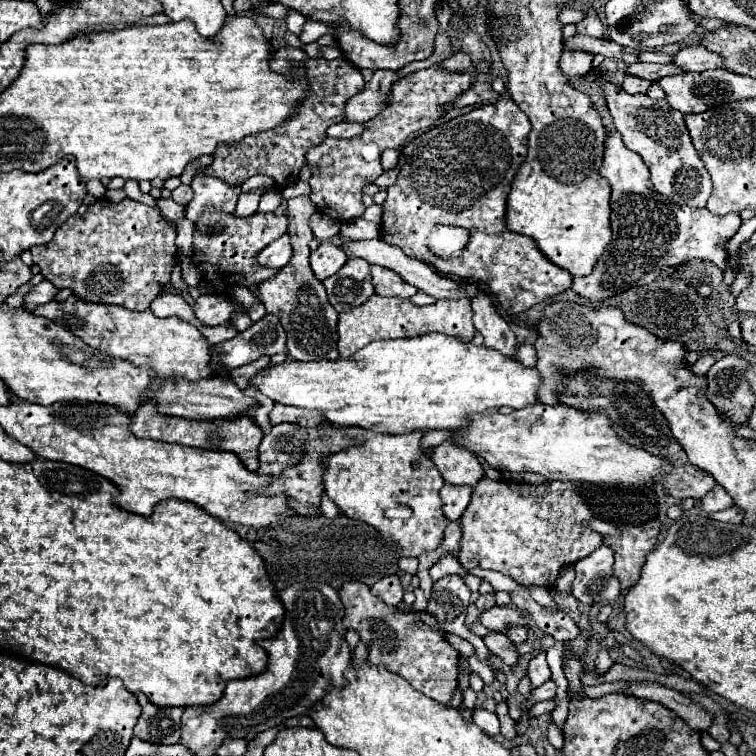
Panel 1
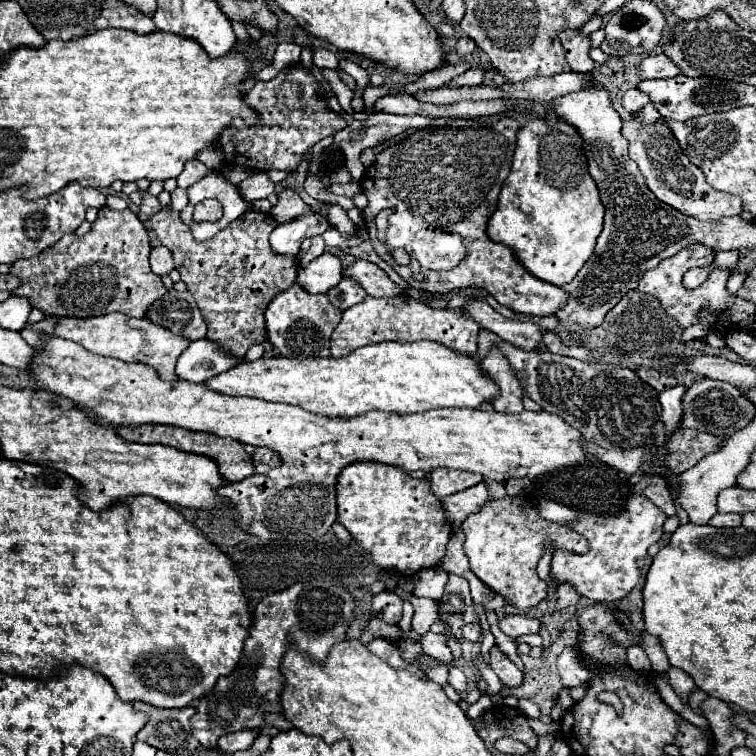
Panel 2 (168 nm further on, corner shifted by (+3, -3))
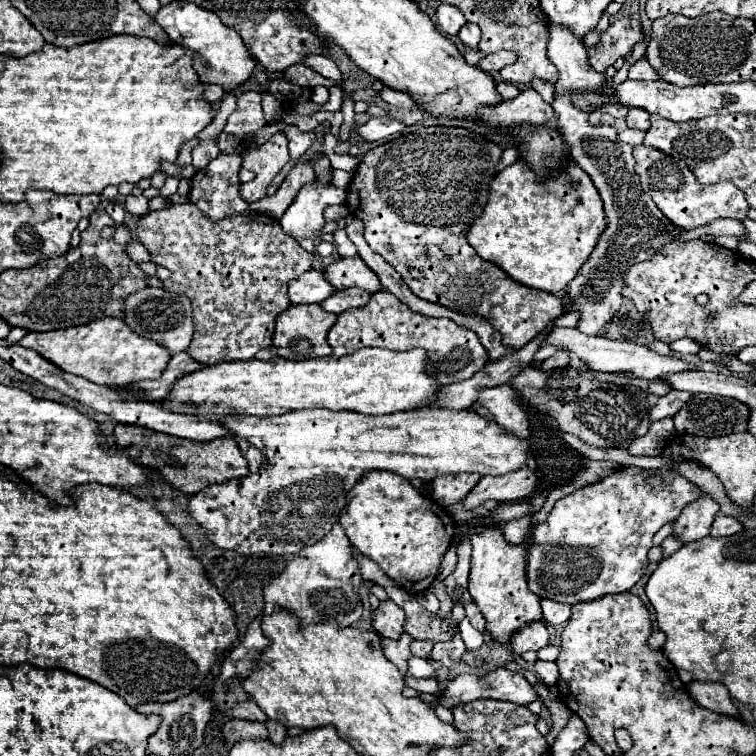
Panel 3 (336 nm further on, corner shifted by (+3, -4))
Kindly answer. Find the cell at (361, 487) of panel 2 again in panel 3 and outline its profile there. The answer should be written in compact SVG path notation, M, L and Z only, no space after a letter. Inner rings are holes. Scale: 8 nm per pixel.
M372 471L362 477L362 481L346 495L348 505L340 515L340 525L344 527L344 533L348 535L350 543L366 557L376 561L382 571L400 583L406 591L412 595L418 595L434 583L440 567L440 559L444 551L450 547L452 537L454 537L454 519L434 501L422 497L408 479L388 473L388 471Z

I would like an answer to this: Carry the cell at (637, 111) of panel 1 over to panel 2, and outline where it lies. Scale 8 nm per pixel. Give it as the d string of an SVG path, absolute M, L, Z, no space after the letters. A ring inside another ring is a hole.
M630 114L630 118L626 118L622 124L622 136L630 144L630 158L638 164L646 184L658 200L698 220L720 220L724 216L740 214L740 200L724 192L716 192L706 184L702 170L694 166L688 156L684 156L680 144L674 140L672 130L668 130L668 124L662 118L646 124L638 118L638 114Z

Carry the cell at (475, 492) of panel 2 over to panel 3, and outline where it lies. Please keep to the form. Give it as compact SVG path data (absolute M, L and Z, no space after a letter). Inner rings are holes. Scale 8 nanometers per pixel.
M528 465L520 467L520 471L510 471L508 475L500 477L482 477L478 485L468 493L468 497L462 501L468 509L474 509L482 505L486 499L494 499L498 503L510 503L510 501L522 501L528 499L538 485L538 477Z

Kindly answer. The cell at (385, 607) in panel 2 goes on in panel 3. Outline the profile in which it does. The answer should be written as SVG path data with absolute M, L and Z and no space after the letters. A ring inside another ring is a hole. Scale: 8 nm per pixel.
M382 601L380 607L374 613L374 629L388 639L400 639L400 635L404 633L404 611L388 601Z

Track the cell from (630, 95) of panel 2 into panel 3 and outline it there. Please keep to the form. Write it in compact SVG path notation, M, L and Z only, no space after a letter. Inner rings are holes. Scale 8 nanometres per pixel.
M630 109L628 117L626 117L626 125L630 129L648 131L648 127L650 127L650 113L644 111L644 109Z

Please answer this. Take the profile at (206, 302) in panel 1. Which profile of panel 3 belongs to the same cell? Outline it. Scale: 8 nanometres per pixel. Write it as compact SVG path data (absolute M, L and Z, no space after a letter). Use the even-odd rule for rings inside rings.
M144 287L144 291L136 291L136 295L128 295L128 299L124 299L124 323L138 335L166 347L172 355L186 351L194 335L192 305L188 297L154 287Z

